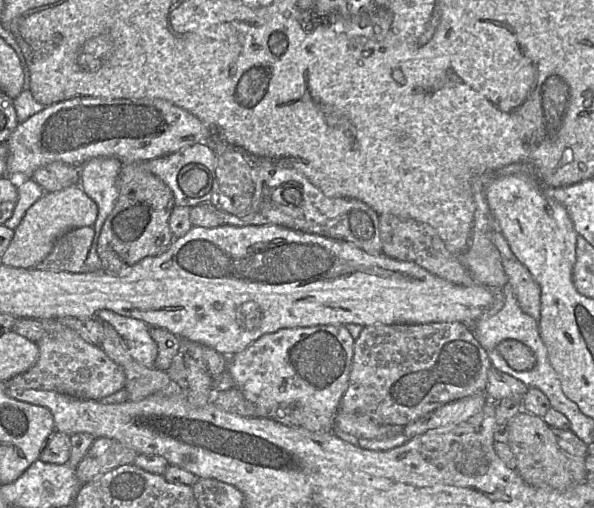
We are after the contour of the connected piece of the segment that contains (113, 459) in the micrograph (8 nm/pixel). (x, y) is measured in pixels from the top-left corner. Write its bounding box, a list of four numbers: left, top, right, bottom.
[76,438,138,485]

